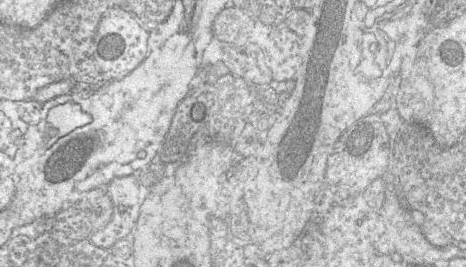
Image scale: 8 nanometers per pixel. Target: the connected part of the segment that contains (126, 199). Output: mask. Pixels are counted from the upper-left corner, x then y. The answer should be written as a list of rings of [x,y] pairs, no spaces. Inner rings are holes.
[[[137,175],[117,176],[102,184],[109,197],[110,214],[101,226],[88,230],[87,239],[107,249],[115,238],[125,236],[133,226],[147,186],[138,183]]]

